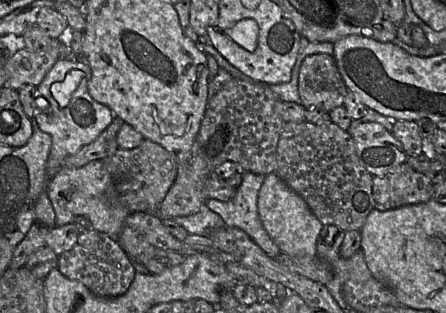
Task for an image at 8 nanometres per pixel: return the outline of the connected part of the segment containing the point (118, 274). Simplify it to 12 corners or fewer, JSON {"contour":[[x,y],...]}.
{"contour":[[98,232],[75,244],[57,268],[100,297],[131,285],[134,263],[118,241]]}

